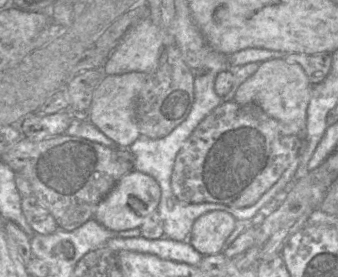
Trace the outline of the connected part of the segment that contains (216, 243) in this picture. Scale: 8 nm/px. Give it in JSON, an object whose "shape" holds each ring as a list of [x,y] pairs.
{"shape":[[[227,212],[205,213],[194,222],[188,242],[203,256],[222,253],[235,223],[236,219]]]}

